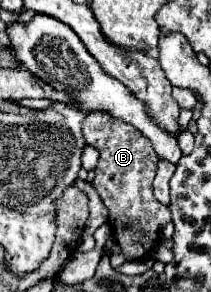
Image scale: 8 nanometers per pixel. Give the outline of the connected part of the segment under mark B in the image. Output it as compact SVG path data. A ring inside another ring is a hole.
M93 111L85 117L83 135L85 141L101 153L93 187L111 213L109 225L113 229L113 237L127 261L137 261L151 251L161 229L171 221L169 207L161 205L153 197L153 179L159 159L155 157L151 143L135 127L107 115L105 111Z

